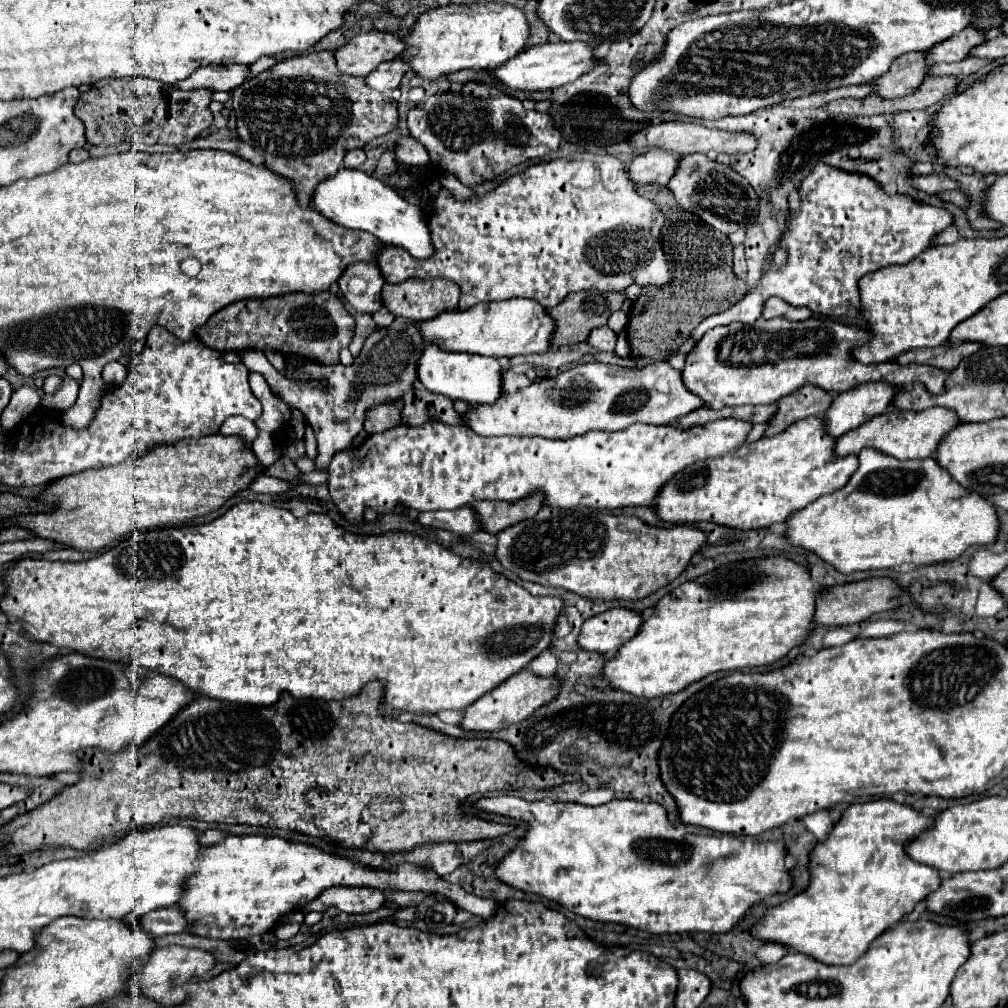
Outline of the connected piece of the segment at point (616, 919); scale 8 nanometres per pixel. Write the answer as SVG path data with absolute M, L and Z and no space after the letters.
M481 796L473 802L473 808L519 818L527 824L521 842L495 868L495 876L501 882L553 900L565 910L595 922L623 924L651 934L729 932L753 904L773 894L785 894L791 888L781 840L751 842L735 836L679 834L669 826L663 806L655 802L611 800L601 806L583 806L575 802L527 802L515 796Z

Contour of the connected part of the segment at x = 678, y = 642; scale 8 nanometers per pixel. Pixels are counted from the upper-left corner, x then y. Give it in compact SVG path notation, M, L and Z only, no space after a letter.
M783 556L723 564L721 568L703 574L697 580L685 582L665 594L655 604L653 614L643 618L639 632L627 640L611 660L605 662L603 678L613 690L623 690L639 698L657 698L681 692L691 682L697 682L713 672L771 664L801 644L813 628L811 608L815 608L815 596L821 588L823 586L809 578L809 570L805 566Z

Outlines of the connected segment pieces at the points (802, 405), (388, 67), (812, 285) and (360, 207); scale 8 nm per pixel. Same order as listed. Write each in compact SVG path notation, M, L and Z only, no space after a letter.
M803 386L777 400L777 412L771 416L765 436L775 436L783 432L789 424L809 416L821 416L831 404L831 396L821 388Z
M389 60L379 64L367 78L365 84L377 92L387 92L393 88L399 88L401 78L407 74L407 68L399 64L399 60Z
M817 164L817 168L799 186L799 196L801 210L797 212L797 218L789 222L789 230L779 240L779 246L785 246L789 252L787 264L783 268L777 268L773 260L767 260L767 270L761 278L761 286L757 290L747 292L745 298L729 310L705 318L691 332L691 340L701 340L701 336L715 326L725 326L733 322L753 324L761 316L763 300L767 300L769 296L779 296L793 306L805 306L817 314L843 316L849 310L849 306L859 308L857 282L861 276L891 264L907 264L911 258L915 258L919 252L931 246L931 238L937 232L945 230L953 222L953 216L943 208L915 204L915 200L911 200L909 196L887 196L883 188L875 184L869 176L839 172L827 164Z
M341 168L335 176L323 178L315 190L313 190L313 206L319 214L327 216L335 224L341 224L345 228L353 230L365 230L373 236L377 236L383 244L393 244L405 248L413 258L425 260L433 254L431 246L431 234L425 222L425 216L419 206L405 202L399 192L395 192L391 186L383 184L381 180L361 172L361 170L349 170Z

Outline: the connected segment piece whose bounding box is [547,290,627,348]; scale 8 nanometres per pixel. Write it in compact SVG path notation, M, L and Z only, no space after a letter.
M583 290L583 292L575 292L569 294L563 302L559 302L553 308L547 308L547 314L553 318L555 322L555 330L551 336L551 346L553 348L561 348L561 346L573 346L579 342L585 342L591 328L603 326L609 320L609 314L613 310L621 310L621 304L625 300L625 292L595 292L595 290Z

